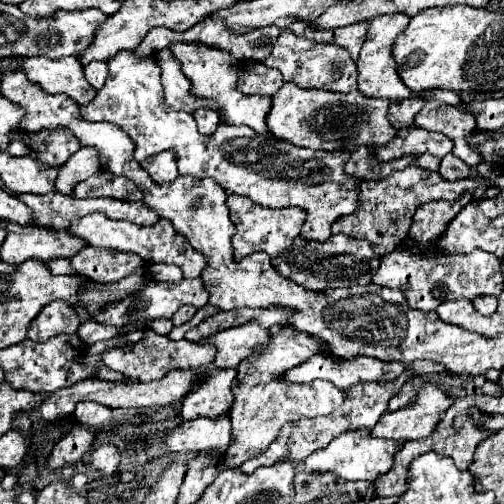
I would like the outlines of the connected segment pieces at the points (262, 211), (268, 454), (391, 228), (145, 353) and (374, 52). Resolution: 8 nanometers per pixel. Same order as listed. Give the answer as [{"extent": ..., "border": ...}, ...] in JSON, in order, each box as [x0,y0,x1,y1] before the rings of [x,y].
[{"extent":[228,194,306,260],"border":[[[236,194],[228,196],[228,208],[230,208],[230,220],[236,226],[236,236],[232,238],[234,244],[234,256],[236,260],[242,260],[244,256],[252,252],[266,252],[268,256],[276,256],[278,252],[284,252],[290,248],[290,240],[300,234],[302,224],[306,220],[306,210],[302,208],[264,208],[260,204],[250,204],[248,198],[238,198]]]},{"extent":[242,374,412,474],"border":[[[402,374],[398,380],[394,382],[386,382],[386,384],[378,384],[378,382],[364,382],[364,384],[354,384],[352,388],[346,388],[346,398],[344,398],[344,404],[340,408],[336,408],[334,412],[330,412],[328,416],[318,416],[318,418],[302,418],[298,422],[290,422],[282,428],[280,436],[268,446],[268,450],[254,458],[254,460],[248,460],[248,464],[242,464],[242,472],[250,474],[254,472],[256,468],[260,466],[270,466],[270,464],[276,464],[276,460],[280,460],[282,456],[288,454],[290,450],[290,460],[294,462],[300,462],[304,458],[308,458],[312,452],[320,450],[320,448],[326,448],[340,432],[344,430],[350,430],[350,428],[374,428],[376,422],[380,420],[380,416],[386,412],[388,408],[388,400],[390,396],[396,396],[398,388],[402,388],[402,384],[406,380],[410,380],[412,376],[410,374]]]},{"extent":[332,166,484,254],"border":[[[410,166],[402,172],[394,172],[392,176],[382,180],[366,180],[360,184],[358,210],[334,222],[332,234],[342,232],[346,236],[366,238],[370,244],[374,244],[374,248],[378,248],[378,252],[388,254],[408,236],[412,216],[418,206],[430,200],[456,200],[458,196],[462,196],[462,192],[474,192],[480,182],[484,182],[482,176],[450,182],[450,180],[444,180],[440,172],[428,172],[416,166]]]},{"extent":[100,330,216,382],"border":[[[146,330],[144,332],[146,338],[140,340],[138,344],[134,344],[132,350],[120,350],[120,348],[114,348],[114,350],[108,350],[104,352],[100,358],[102,362],[112,368],[112,370],[118,370],[122,372],[126,378],[130,380],[140,380],[140,382],[150,382],[150,380],[160,380],[164,378],[168,372],[172,370],[198,370],[200,366],[206,366],[210,362],[214,362],[216,358],[216,348],[210,346],[210,344],[196,344],[196,342],[188,342],[188,340],[170,340],[168,336],[158,336],[156,332],[152,330]]]},{"extent":[358,14,414,98],"border":[[[388,14],[388,16],[378,16],[374,20],[370,20],[370,28],[368,28],[368,38],[366,44],[362,46],[362,52],[358,56],[358,90],[366,96],[376,96],[376,98],[402,98],[402,96],[414,96],[414,92],[410,92],[402,80],[398,80],[398,72],[394,68],[394,56],[392,56],[392,44],[396,40],[398,34],[404,32],[404,28],[408,26],[408,16],[402,14]]]}]

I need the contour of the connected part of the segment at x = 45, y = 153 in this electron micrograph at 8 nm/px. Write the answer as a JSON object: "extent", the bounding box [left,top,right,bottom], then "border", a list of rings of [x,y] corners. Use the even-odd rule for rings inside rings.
{"extent":[32,130,80,168],"border":[[[40,130],[34,134],[32,150],[38,152],[38,160],[50,168],[60,168],[72,154],[80,150],[78,140],[66,130]]]}

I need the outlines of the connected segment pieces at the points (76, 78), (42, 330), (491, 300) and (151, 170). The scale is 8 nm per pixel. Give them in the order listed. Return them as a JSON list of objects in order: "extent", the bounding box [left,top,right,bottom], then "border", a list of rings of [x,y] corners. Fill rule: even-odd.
[{"extent":[22,56,96,106],"border":[[[46,56],[24,58],[22,68],[30,76],[30,80],[42,86],[44,92],[66,94],[80,106],[90,104],[90,100],[94,100],[96,96],[96,88],[92,88],[84,80],[84,68],[74,56],[60,60],[52,60]]]},{"extent":[28,300,80,342],"border":[[[54,300],[48,306],[44,306],[42,312],[38,312],[38,316],[32,320],[28,328],[28,338],[34,342],[46,342],[62,332],[74,334],[78,326],[80,318],[74,312],[74,308],[64,300]]]},{"extent":[474,296,496,316],"border":[[[476,296],[474,298],[474,306],[478,308],[478,312],[482,312],[484,316],[492,314],[496,310],[496,298],[494,296]]]},{"extent":[140,150,178,184],"border":[[[166,150],[166,152],[160,152],[156,156],[150,156],[150,158],[142,160],[140,164],[152,176],[152,180],[156,184],[168,184],[178,176],[176,152],[172,152],[172,150]]]}]

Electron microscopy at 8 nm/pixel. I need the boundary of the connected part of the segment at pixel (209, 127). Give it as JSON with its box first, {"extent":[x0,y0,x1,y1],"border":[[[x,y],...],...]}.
{"extent":[194,108,218,136],"border":[[[200,108],[200,112],[194,112],[194,118],[198,122],[198,132],[204,136],[210,136],[218,126],[218,114],[216,112]]]}

